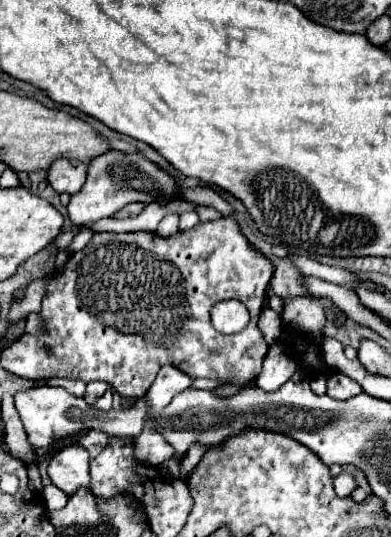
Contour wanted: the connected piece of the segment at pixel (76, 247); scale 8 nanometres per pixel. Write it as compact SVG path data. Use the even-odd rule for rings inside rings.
M85 230L85 232L79 232L79 234L71 240L71 244L65 248L65 252L67 252L69 256L75 254L75 252L79 252L79 250L91 240L91 236L93 236L93 232L87 232L87 230Z

